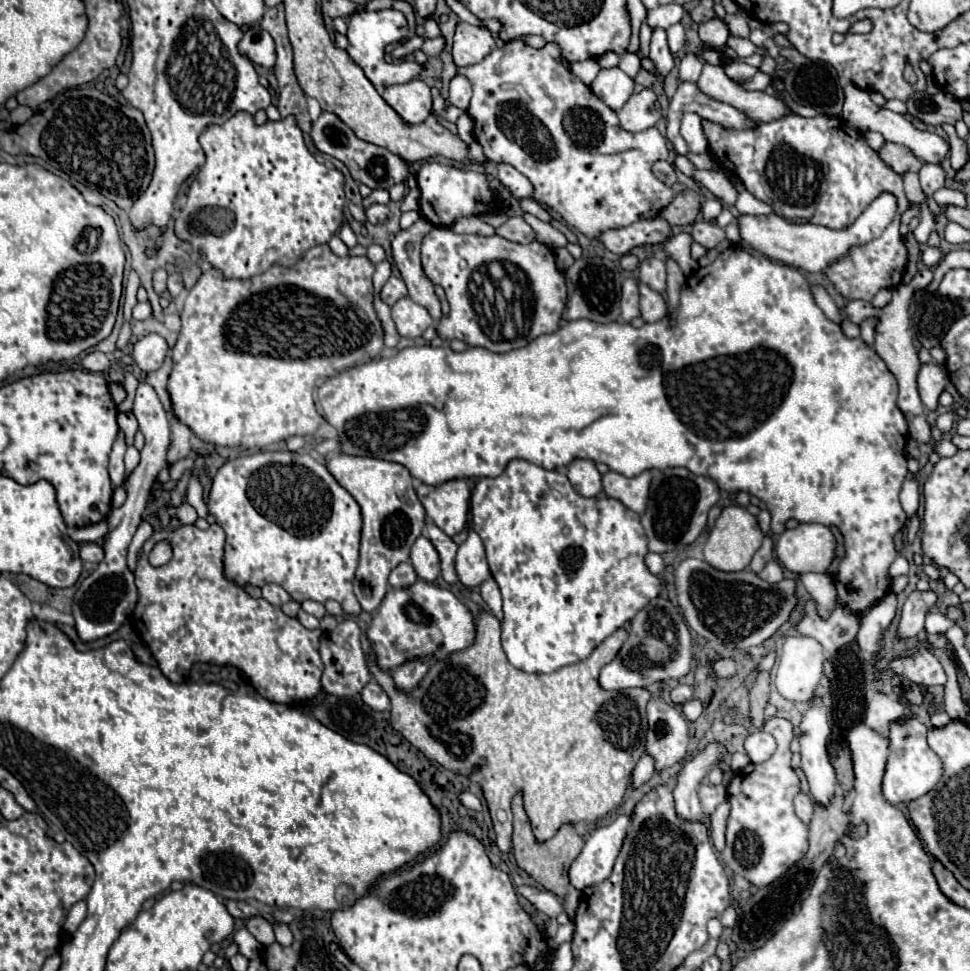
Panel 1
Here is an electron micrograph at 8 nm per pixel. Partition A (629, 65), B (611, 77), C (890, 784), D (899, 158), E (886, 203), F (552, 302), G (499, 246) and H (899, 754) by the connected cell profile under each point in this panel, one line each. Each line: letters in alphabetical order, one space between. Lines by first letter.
A
B
C H
D
E
F G

